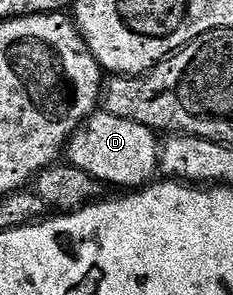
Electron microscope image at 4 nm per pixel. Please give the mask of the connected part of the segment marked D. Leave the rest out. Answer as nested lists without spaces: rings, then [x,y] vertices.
[[[97,112],[85,118],[83,126],[72,133],[66,147],[66,158],[71,166],[82,168],[82,172],[101,184],[109,182],[112,186],[124,186],[120,188],[140,188],[157,177],[160,165],[158,134],[134,120]]]

